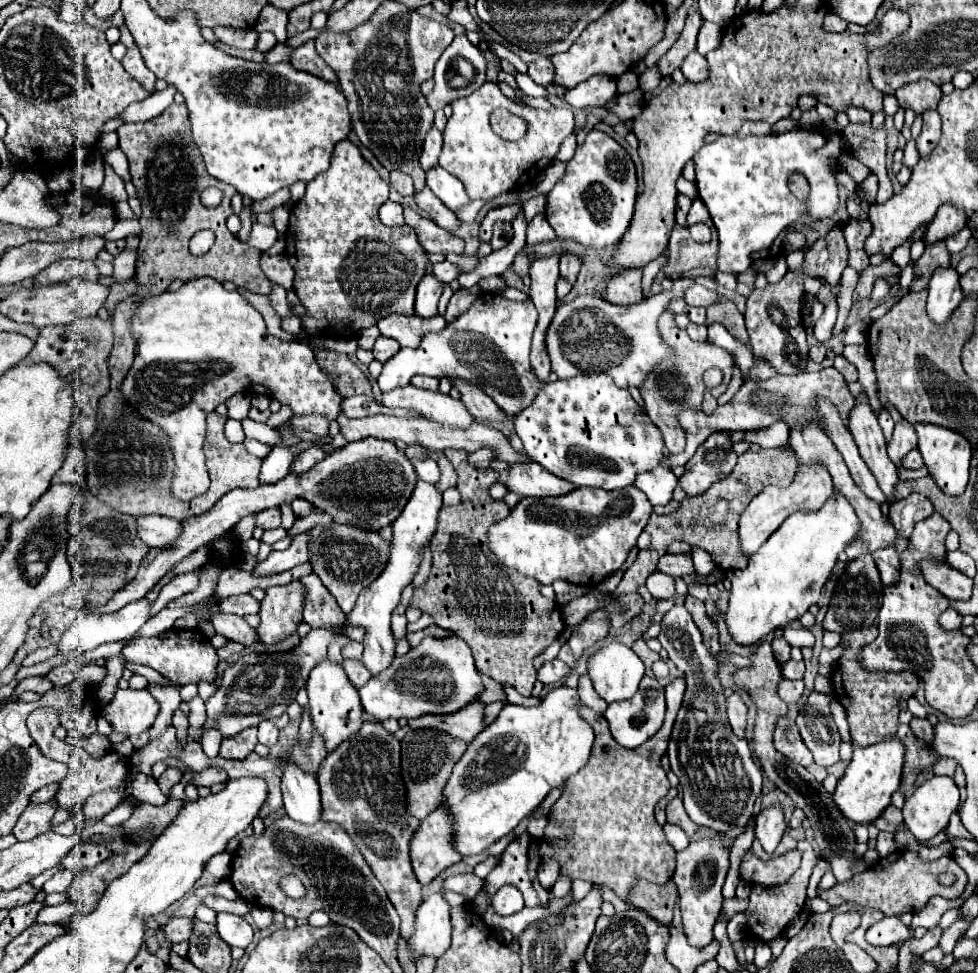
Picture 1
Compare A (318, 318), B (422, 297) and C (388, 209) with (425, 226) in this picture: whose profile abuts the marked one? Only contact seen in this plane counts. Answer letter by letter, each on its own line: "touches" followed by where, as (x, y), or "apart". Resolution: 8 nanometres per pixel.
A: touches (417, 238)
B: apart
C: touches (403, 215)

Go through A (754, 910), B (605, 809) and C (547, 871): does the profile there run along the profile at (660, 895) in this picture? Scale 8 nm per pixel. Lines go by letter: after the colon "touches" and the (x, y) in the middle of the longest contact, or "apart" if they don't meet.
A: apart
B: touches (647, 880)
C: apart

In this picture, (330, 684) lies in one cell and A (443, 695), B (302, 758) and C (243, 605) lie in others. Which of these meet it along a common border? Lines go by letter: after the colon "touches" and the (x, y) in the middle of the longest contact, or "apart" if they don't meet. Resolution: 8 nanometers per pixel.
A: touches (360, 701)
B: touches (322, 741)
C: apart

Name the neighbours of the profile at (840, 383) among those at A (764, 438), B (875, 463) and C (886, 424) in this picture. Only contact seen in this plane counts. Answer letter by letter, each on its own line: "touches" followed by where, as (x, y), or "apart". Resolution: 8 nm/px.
A: touches (769, 425)
B: touches (850, 412)
C: apart

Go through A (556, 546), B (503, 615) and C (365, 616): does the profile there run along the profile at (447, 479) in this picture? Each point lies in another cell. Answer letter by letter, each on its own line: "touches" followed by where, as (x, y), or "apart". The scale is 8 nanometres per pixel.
A: apart
B: touches (453, 467)
C: touches (437, 489)

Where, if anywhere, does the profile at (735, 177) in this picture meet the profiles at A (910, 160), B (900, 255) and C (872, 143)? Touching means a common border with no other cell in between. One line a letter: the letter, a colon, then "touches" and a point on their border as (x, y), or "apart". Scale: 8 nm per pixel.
A: apart
B: apart
C: touches (846, 143)

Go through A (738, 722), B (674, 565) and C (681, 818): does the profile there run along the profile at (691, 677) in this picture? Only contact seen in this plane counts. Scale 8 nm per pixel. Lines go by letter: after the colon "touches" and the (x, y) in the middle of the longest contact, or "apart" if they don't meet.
A: touches (729, 721)
B: apart
C: touches (688, 814)

